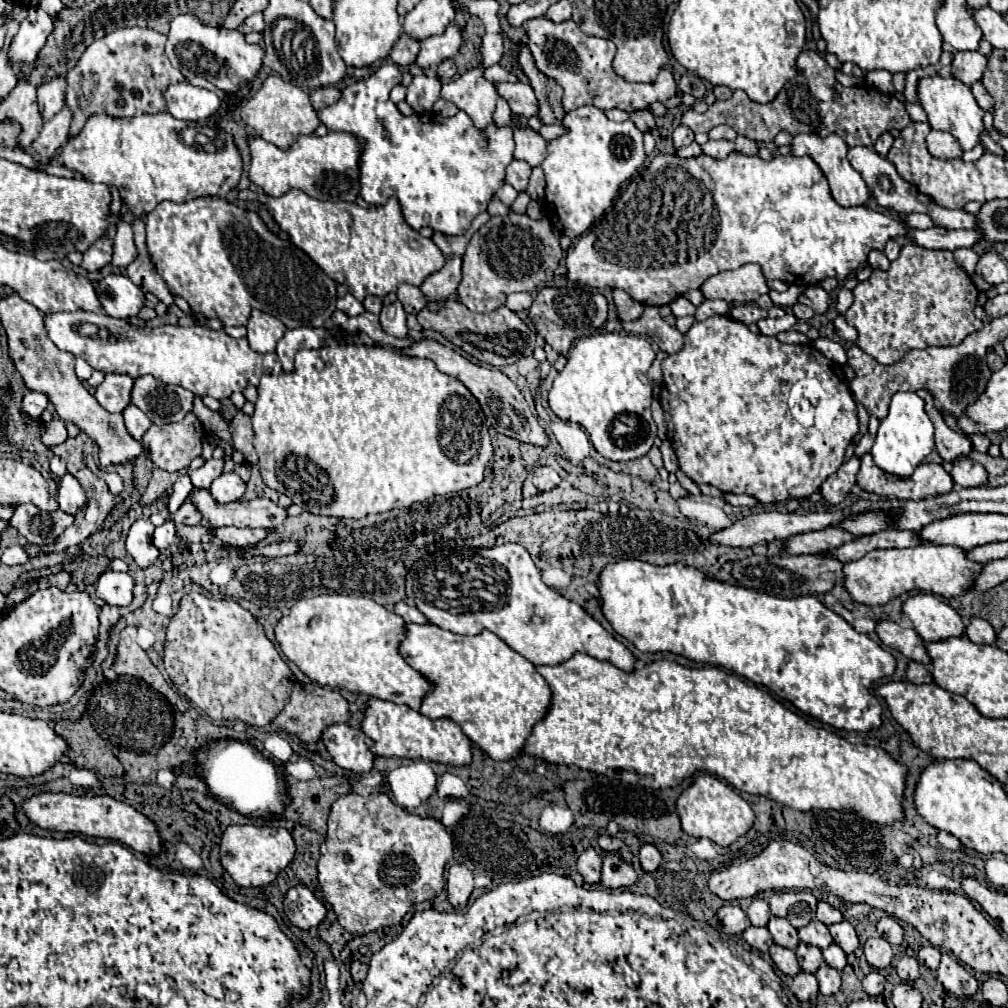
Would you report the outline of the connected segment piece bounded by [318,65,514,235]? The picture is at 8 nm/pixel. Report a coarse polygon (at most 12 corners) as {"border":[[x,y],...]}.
{"border":[[382,65],[318,111],[364,139],[360,195],[462,235],[504,183],[512,127],[402,115]]}

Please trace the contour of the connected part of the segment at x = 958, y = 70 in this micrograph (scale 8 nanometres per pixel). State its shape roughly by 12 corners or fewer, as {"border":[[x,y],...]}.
{"border":[[958,51],[952,77],[964,85],[982,79],[986,57],[978,51]]}

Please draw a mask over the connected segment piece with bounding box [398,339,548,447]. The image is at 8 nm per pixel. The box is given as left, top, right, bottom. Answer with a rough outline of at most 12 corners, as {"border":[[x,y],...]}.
{"border":[[436,339],[398,351],[432,359],[478,399],[498,433],[546,447],[516,383]]}

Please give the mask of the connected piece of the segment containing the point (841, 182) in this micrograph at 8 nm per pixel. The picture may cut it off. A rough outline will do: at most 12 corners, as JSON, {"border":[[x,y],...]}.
{"border":[[836,133],[796,135],[792,155],[808,155],[842,207],[864,205],[870,191],[848,163]]}

